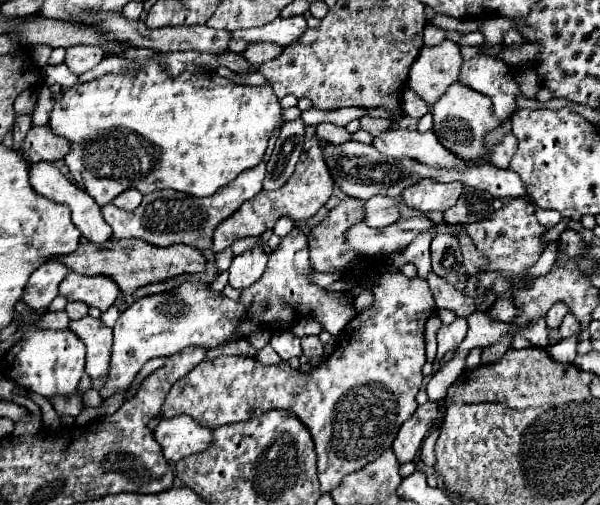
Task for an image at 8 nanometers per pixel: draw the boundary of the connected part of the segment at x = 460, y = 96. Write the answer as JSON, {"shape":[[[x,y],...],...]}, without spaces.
{"shape":[[[453,82],[447,92],[437,100],[437,104],[431,108],[433,114],[433,132],[439,138],[439,142],[453,152],[461,160],[479,162],[489,160],[489,164],[497,168],[507,168],[509,160],[513,158],[513,150],[517,150],[517,138],[513,134],[507,134],[505,146],[495,146],[491,150],[485,148],[485,136],[501,126],[501,122],[495,118],[491,100],[487,96],[481,96],[479,92],[473,92],[471,88],[461,88],[461,84]]]}

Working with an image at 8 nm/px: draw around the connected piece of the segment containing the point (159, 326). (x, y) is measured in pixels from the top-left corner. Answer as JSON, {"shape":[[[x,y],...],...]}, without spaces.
{"shape":[[[293,228],[281,240],[281,246],[277,250],[273,250],[273,254],[269,254],[269,264],[267,264],[267,270],[261,276],[261,280],[257,284],[245,288],[237,302],[231,300],[231,298],[225,298],[223,294],[215,294],[209,286],[193,284],[193,282],[183,282],[173,292],[145,296],[145,298],[137,300],[133,306],[129,306],[125,312],[121,312],[117,324],[113,326],[113,352],[111,352],[111,362],[109,362],[109,374],[107,374],[105,386],[103,386],[105,392],[99,390],[99,396],[103,400],[107,400],[113,394],[125,392],[131,386],[131,382],[135,380],[135,376],[139,374],[139,370],[143,368],[143,364],[147,360],[151,360],[151,358],[171,356],[175,352],[181,352],[187,346],[215,348],[219,344],[249,336],[261,324],[277,324],[277,322],[289,322],[291,324],[291,322],[297,322],[299,318],[315,318],[315,320],[319,320],[323,324],[323,328],[327,332],[331,332],[331,336],[339,336],[345,330],[345,326],[349,324],[349,320],[353,318],[355,308],[353,308],[353,304],[345,302],[343,292],[329,294],[327,290],[311,284],[309,282],[309,274],[311,272],[313,272],[313,268],[309,264],[307,236],[299,228]]]}

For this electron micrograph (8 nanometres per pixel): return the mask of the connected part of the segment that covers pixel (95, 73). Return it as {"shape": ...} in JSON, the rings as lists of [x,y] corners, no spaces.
{"shape":[[[119,56],[103,58],[93,70],[81,74],[79,80],[81,80],[81,82],[89,82],[89,80],[95,80],[95,78],[99,78],[99,76],[103,76],[103,74],[109,74],[109,72],[123,72],[123,70],[125,70],[125,64],[127,64],[127,60],[125,60],[125,58],[119,58]]]}

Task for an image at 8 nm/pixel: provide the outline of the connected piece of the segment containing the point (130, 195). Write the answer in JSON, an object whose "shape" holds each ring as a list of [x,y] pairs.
{"shape":[[[129,190],[129,192],[123,192],[121,196],[117,196],[115,200],[113,200],[113,204],[117,206],[117,208],[121,208],[121,210],[135,210],[139,204],[141,204],[141,192],[137,192],[137,190]]]}

